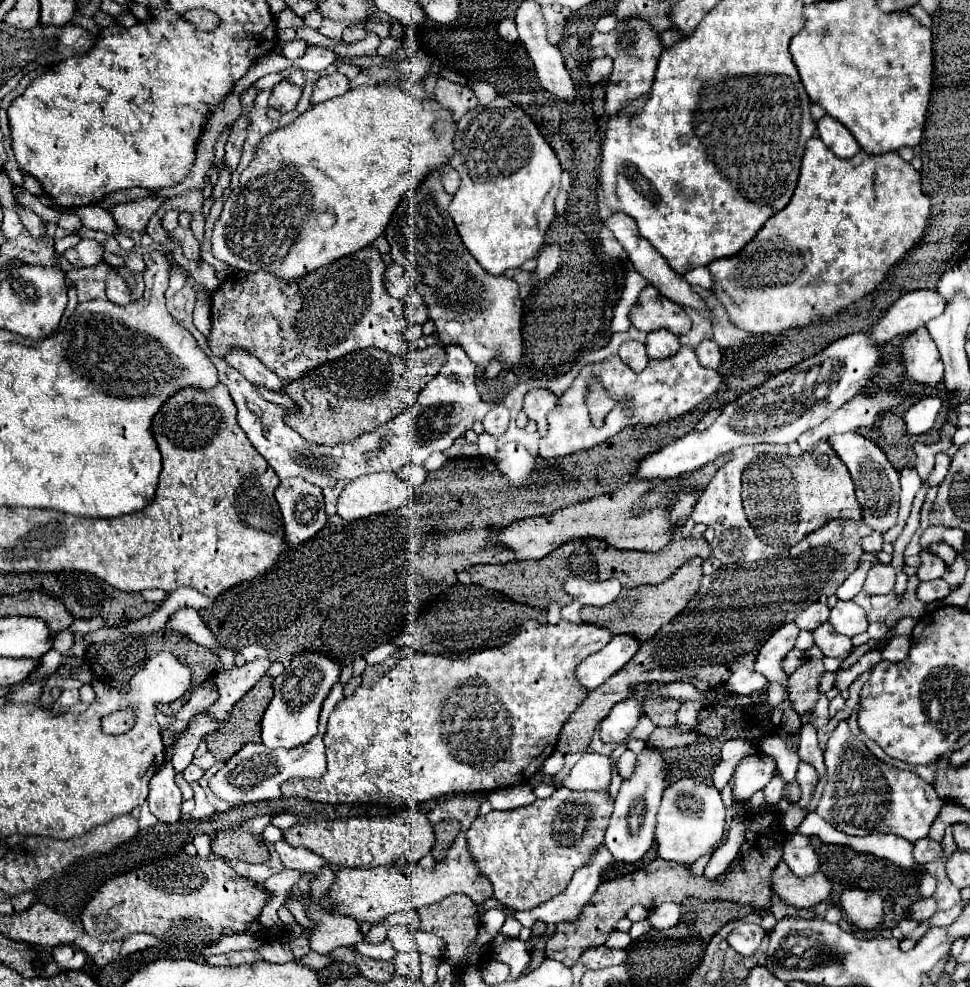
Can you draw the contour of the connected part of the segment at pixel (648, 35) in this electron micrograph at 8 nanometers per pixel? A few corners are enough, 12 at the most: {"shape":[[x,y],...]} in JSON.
{"shape":[[641,19],[594,30],[591,48],[615,61],[609,117],[653,85],[659,35]]}

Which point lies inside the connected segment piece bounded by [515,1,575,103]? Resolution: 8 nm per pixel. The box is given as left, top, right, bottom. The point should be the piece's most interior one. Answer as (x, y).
(549, 66)

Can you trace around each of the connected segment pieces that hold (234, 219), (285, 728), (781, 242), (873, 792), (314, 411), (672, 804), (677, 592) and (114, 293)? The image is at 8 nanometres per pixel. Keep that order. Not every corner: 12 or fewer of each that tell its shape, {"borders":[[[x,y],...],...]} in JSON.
{"borders":[[[423,81],[267,135],[211,235],[297,281],[383,235],[453,153]],[[297,653],[273,679],[263,745],[293,749],[317,735],[341,665]],[[807,141],[791,203],[709,265],[743,331],[873,291],[931,199],[897,153]],[[847,721],[817,815],[847,835],[927,837],[943,801]],[[445,345],[367,347],[285,385],[311,443],[369,433],[419,399]],[[679,779],[657,811],[657,855],[695,863],[723,835],[715,787]],[[699,557],[659,585],[623,589],[581,621],[647,641],[685,609]],[[117,271],[105,279],[107,297],[117,305],[131,303],[129,289]]]}

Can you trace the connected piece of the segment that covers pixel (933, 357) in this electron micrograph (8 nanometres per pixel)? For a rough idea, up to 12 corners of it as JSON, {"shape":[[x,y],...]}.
{"shape":[[925,327],[901,343],[907,377],[943,381],[943,361]]}

